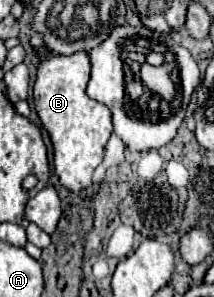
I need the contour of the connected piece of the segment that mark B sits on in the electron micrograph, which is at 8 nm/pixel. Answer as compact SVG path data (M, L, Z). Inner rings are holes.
M86 51L72 55L52 55L38 65L34 83L34 107L50 133L54 147L54 171L60 183L70 191L82 191L92 185L92 173L104 159L104 145L112 133L112 113L106 105L86 95L90 77L90 59Z

